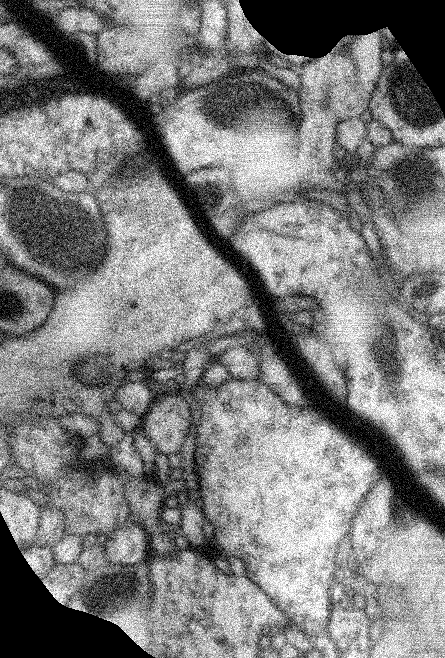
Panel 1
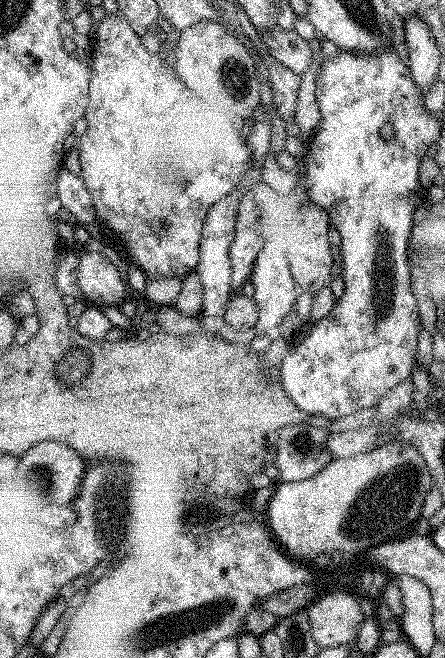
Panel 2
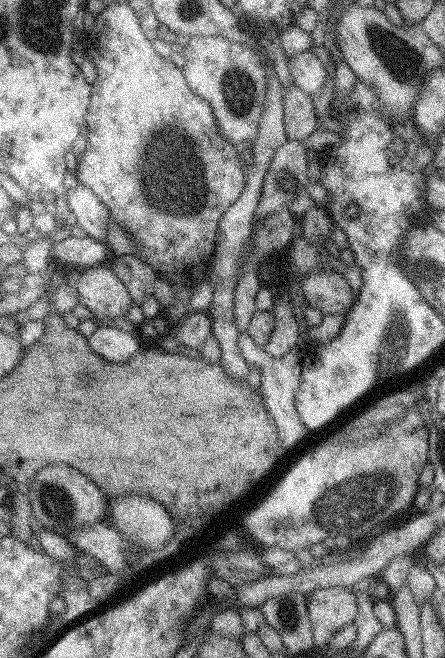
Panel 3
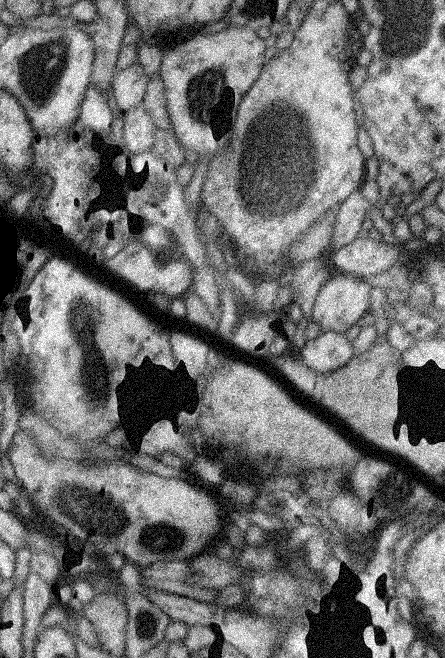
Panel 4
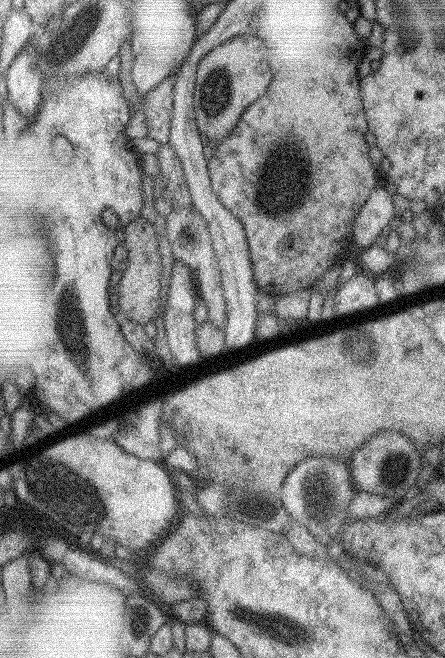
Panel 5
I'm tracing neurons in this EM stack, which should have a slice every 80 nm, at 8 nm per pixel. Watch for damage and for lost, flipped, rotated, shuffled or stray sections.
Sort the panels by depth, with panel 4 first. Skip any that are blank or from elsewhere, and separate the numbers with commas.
4, 3, 5, 2, 1

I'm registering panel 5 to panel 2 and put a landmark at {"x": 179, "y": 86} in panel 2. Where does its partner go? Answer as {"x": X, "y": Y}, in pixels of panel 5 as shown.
{"x": 269, "y": 96}

